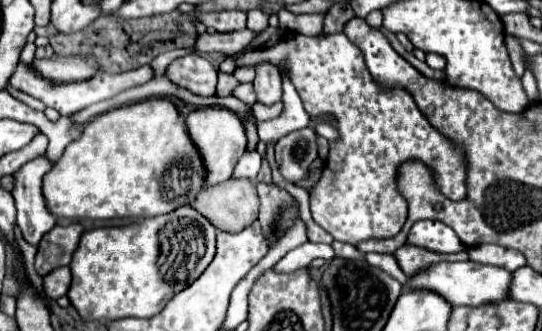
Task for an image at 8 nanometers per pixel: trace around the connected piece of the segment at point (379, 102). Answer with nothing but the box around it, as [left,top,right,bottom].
[238,33,468,244]

